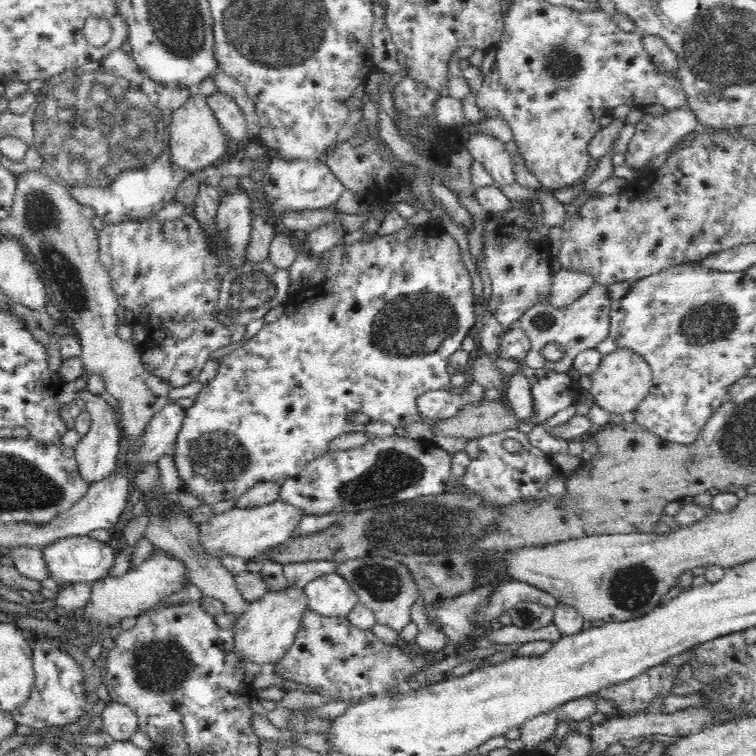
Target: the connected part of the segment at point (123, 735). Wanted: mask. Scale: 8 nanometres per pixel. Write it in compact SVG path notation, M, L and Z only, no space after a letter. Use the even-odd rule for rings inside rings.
M111 701L102 711L102 732L109 734L114 741L129 741L139 730L139 718L126 705Z

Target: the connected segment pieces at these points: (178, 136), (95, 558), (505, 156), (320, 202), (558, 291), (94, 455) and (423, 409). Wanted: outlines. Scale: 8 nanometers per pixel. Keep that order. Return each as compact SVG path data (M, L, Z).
M196 88L192 89L180 108L172 111L168 126L171 130L169 147L172 160L191 173L227 156L225 148L228 138L224 134L224 129L220 126L220 121L216 118L207 98Z
M74 535L61 538L43 548L43 553L50 569L51 576L56 581L61 582L89 582L94 583L106 574L110 574L114 566L116 550L110 546L110 543L102 542L89 535Z
M474 133L465 144L474 159L480 161L493 176L494 183L509 185L515 182L515 166L506 142L493 134Z
M280 156L270 158L270 163L264 172L263 190L265 198L271 203L271 213L265 213L266 216L271 216L273 223L278 223L275 215L284 210L318 210L333 208L335 202L341 197L345 191L344 185L336 178L332 169L318 158L282 158Z
M566 269L554 273L552 281L548 297L542 301L542 304L553 310L568 308L593 286L593 281L588 276Z
M87 388L78 392L78 396L86 404L86 412L91 416L90 430L79 440L74 448L76 469L82 477L82 481L88 485L100 482L116 472L118 449L120 448L120 431L116 422L116 413L113 411L113 403L106 396L95 396Z
M473 382L468 386L467 390L461 394L456 392L450 392L449 389L434 390L419 396L417 407L422 417L430 418L430 420L446 420L446 418L452 418L455 414L458 414L460 410L465 409L468 405L479 405L484 401L490 401L486 399L486 390Z

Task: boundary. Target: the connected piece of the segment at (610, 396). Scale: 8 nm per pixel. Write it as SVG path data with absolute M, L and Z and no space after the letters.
M616 346L610 354L604 354L596 373L591 376L592 389L590 393L595 402L610 413L626 415L638 404L653 386L654 372L645 358L633 348Z

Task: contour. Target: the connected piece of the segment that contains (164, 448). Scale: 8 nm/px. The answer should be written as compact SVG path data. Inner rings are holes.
M169 402L152 417L143 438L143 462L157 462L161 455L174 448L186 416L186 409L180 404Z

